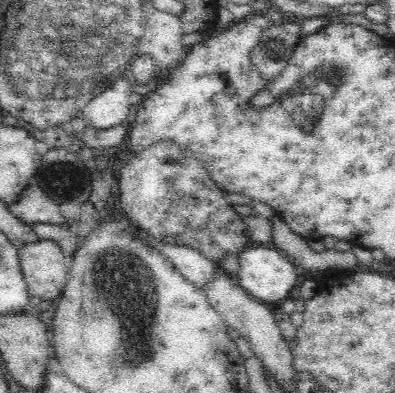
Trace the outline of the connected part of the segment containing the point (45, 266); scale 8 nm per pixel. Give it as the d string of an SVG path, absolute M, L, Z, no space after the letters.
M38 239L22 246L19 254L22 275L32 298L36 301L60 298L69 280L60 246L52 240Z

